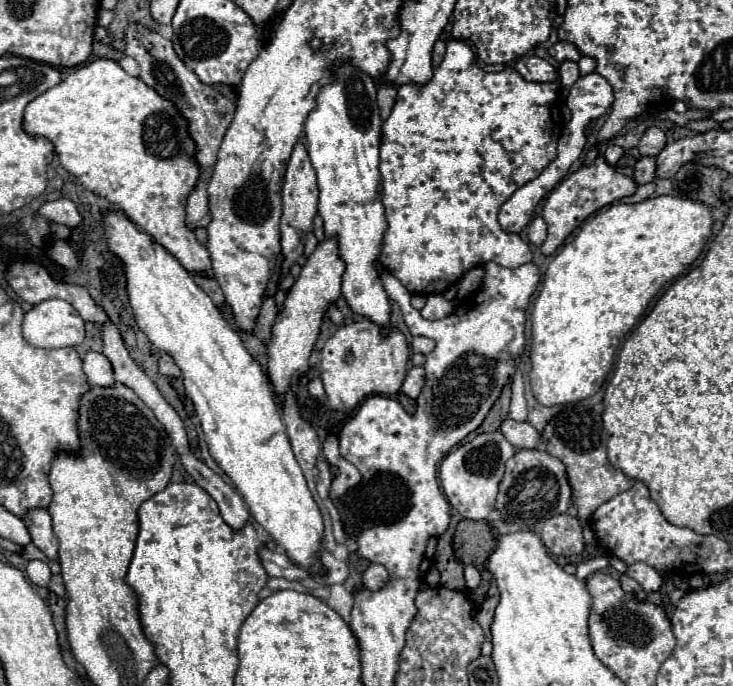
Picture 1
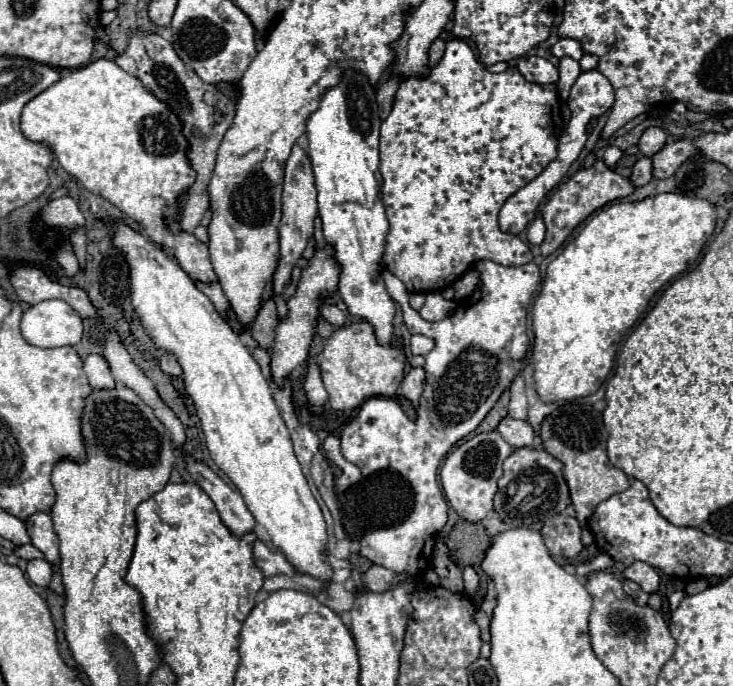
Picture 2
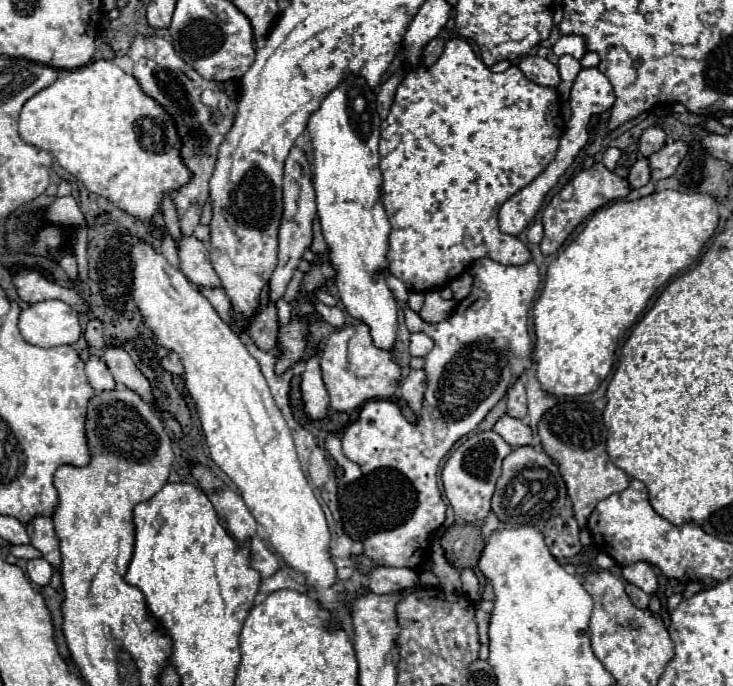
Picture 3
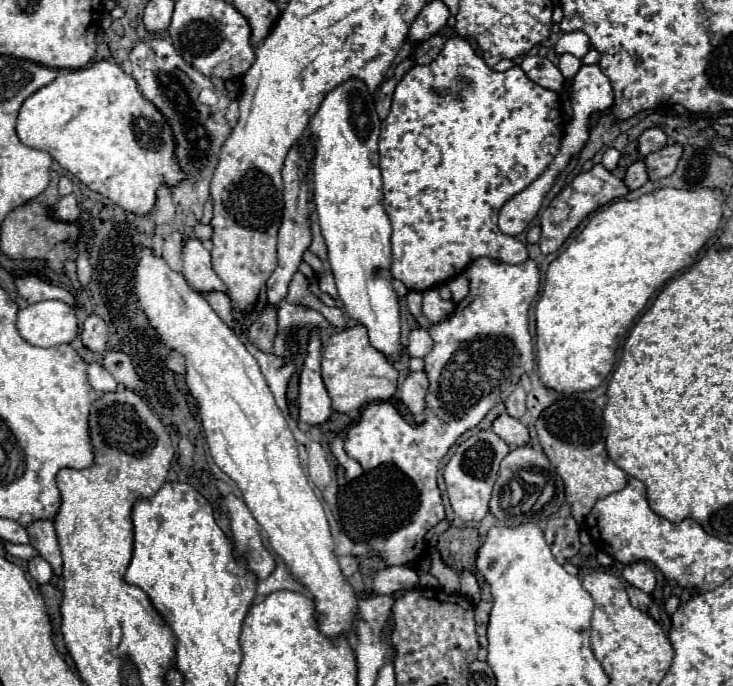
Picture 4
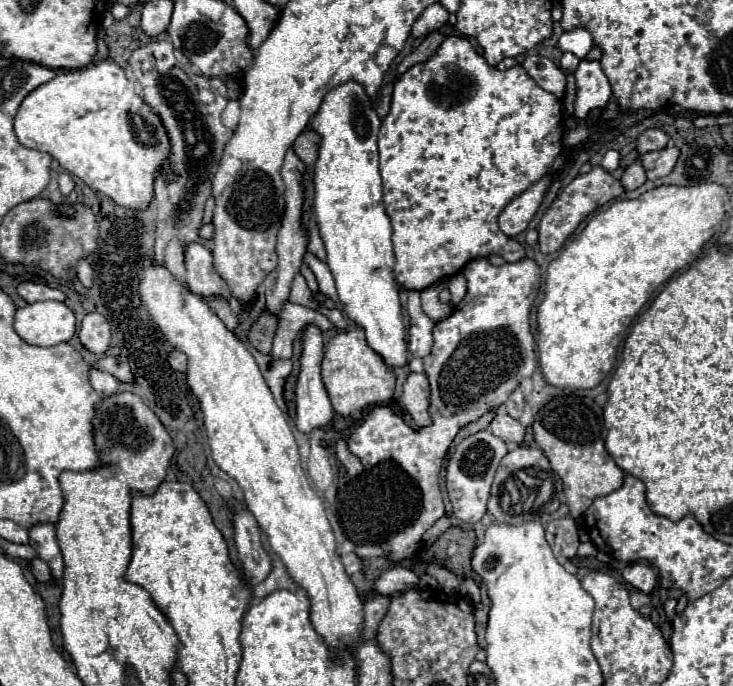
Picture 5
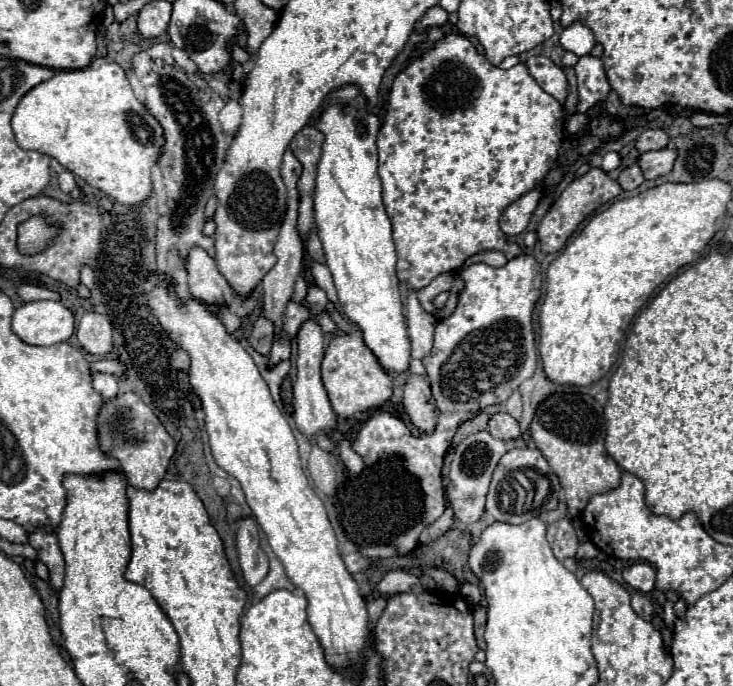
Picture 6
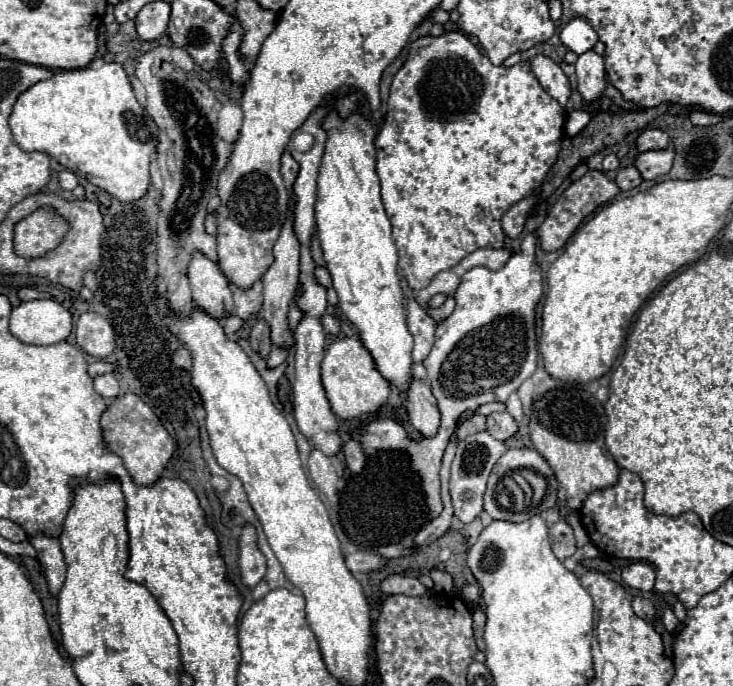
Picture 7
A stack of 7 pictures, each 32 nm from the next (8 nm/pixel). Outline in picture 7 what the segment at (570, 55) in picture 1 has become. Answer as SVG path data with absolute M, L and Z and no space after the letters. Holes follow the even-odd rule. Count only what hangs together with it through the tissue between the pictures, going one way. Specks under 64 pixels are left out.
M574 18L560 32L560 40L568 50L572 50L580 56L582 52L588 52L588 50L594 48L594 44L598 42L598 36L590 28L590 24L586 24L586 20Z

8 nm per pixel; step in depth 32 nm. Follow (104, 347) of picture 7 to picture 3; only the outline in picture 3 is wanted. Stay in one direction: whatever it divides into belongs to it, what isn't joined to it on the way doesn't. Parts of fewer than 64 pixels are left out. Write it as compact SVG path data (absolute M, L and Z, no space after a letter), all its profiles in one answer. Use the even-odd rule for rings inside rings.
M88 322L88 328L86 328L86 340L90 346L94 348L104 348L104 336L102 336L102 322Z

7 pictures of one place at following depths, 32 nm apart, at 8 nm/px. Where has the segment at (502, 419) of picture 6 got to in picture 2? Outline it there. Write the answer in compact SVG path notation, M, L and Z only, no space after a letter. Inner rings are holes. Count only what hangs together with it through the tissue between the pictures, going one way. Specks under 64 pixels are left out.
M504 418L498 428L496 428L504 440L514 446L514 448L526 448L526 446L532 446L534 444L534 438L536 438L536 432L534 428L528 424L528 422L522 422L522 420L514 420L514 418Z

